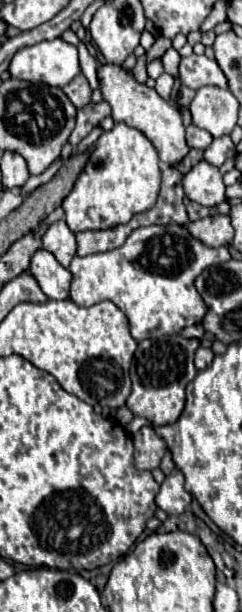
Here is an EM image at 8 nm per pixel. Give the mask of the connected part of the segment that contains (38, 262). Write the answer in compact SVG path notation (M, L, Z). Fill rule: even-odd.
M39 249L31 259L29 273L39 281L43 293L49 299L67 299L73 275L69 269L59 265L59 261L45 249Z

